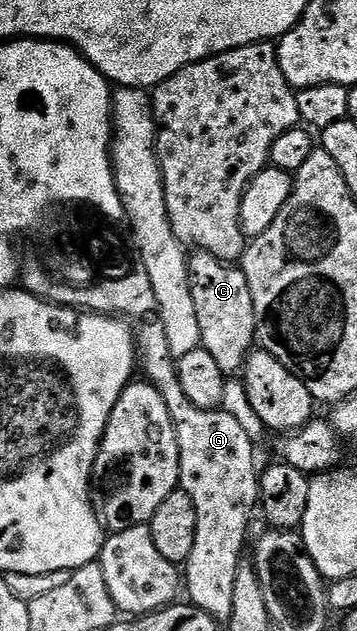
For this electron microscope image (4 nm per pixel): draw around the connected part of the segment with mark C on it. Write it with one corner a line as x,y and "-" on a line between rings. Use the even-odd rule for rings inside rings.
195,250
189,256
190,288
192,301
196,304
196,321
200,321
201,350
212,353
216,365
220,365
222,374
227,377
241,376
246,370
246,358
255,350
258,330
256,329
256,313
252,305
252,289
248,289
248,277
244,277
241,266
225,263
207,251

